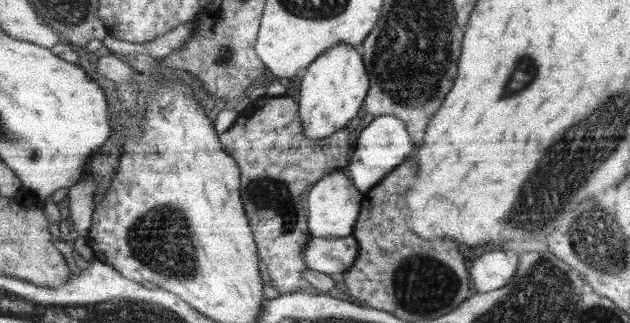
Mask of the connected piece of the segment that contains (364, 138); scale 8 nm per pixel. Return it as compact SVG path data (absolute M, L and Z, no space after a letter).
M391 116L371 117L365 122L364 130L357 138L347 166L349 172L346 174L363 194L367 194L385 174L391 173L395 166L413 157L416 148L403 121Z

